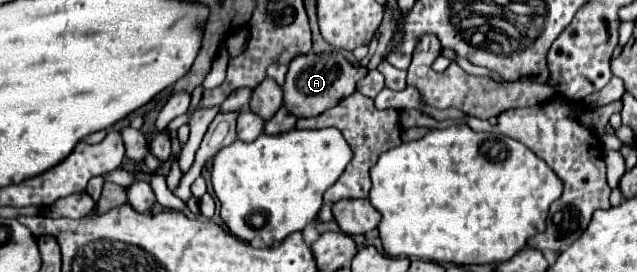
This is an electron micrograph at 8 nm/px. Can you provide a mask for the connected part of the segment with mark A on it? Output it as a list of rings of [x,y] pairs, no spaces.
[[[340,50],[314,54],[308,52],[304,56],[296,56],[288,64],[286,72],[286,84],[284,84],[284,106],[296,116],[296,118],[310,118],[318,116],[324,110],[336,106],[342,98],[350,96],[356,90],[356,82],[366,76],[366,68],[360,64],[350,64]]]

